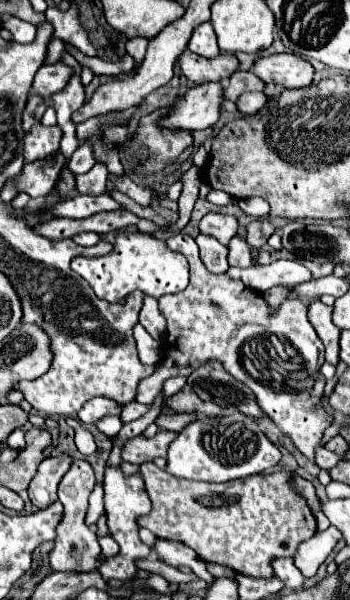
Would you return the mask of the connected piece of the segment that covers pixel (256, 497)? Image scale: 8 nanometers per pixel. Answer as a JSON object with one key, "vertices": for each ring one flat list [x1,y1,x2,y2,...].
{"vertices":[[154,462,142,464,140,472,144,476,146,490,152,500,152,510,146,516,140,516,140,520,136,520,138,526,148,528,156,538,182,542,190,546,200,556,200,560,218,562,222,566,232,568,238,574,252,578,274,576,270,562,280,556,294,556,298,544,312,538,316,532,316,520,306,500,300,494,296,494,296,490,290,486,294,474,288,470,280,470,272,474,254,474,224,484,180,480,166,470,160,470]]}

